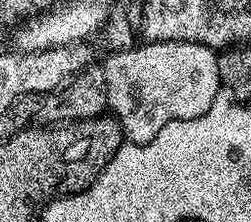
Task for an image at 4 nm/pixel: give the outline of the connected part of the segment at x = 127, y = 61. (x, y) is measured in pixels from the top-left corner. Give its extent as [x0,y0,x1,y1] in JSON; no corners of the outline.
[101,41,221,145]

